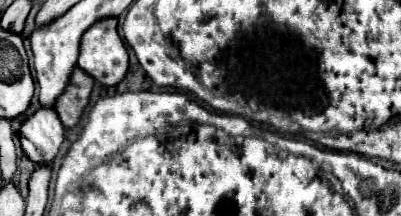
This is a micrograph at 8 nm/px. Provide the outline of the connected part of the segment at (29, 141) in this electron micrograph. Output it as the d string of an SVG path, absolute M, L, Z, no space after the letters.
M40 109L20 127L20 143L36 165L52 165L64 141L64 125L54 109Z

